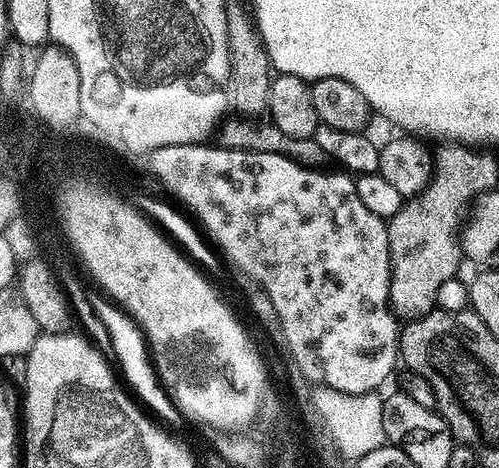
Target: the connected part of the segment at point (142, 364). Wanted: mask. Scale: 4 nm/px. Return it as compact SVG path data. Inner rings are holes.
M93 289L86 299L91 309L96 312L107 335L110 337L112 351L122 369L123 380L132 387L131 392L146 406L161 422L178 423L183 422L183 415L175 406L174 402L167 394L166 388L158 379L158 374L154 369L153 362L149 357L149 346L145 336L139 329L137 323L127 313L112 302L101 290Z

